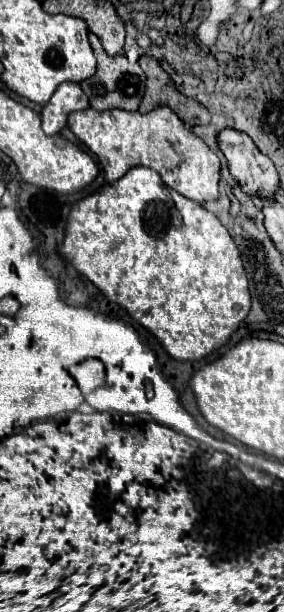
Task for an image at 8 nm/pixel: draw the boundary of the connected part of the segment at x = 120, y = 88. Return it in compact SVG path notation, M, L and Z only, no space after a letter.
M90 33L90 45L94 49L94 55L98 59L98 71L94 77L86 79L80 83L82 91L88 95L90 99L90 107L98 109L98 111L110 111L110 109L124 109L124 111L138 111L140 107L140 101L144 97L144 83L146 83L146 75L144 71L140 69L140 65L132 65L128 63L126 55L116 55L116 57L110 57L102 43L98 41L96 35Z

